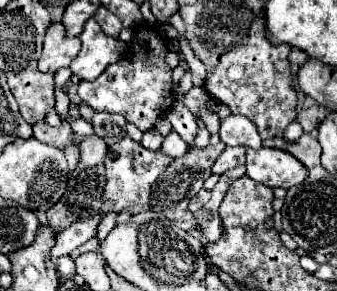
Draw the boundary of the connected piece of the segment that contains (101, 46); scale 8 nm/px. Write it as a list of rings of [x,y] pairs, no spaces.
[[[95,18],[85,22],[79,38],[83,46],[71,62],[71,70],[83,80],[95,80],[109,64],[121,60],[123,54],[127,54],[127,44],[103,34]]]

